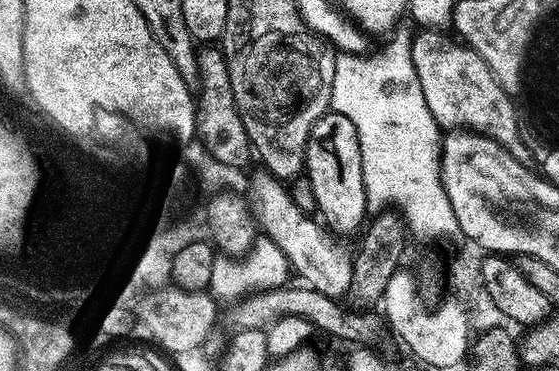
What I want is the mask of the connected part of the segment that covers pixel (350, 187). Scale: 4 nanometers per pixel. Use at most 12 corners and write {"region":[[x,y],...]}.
{"region":[[328,113],[307,142],[305,178],[336,236],[369,212],[361,145]]}

